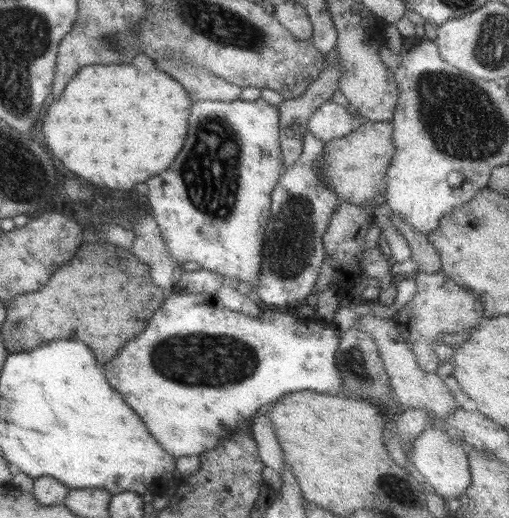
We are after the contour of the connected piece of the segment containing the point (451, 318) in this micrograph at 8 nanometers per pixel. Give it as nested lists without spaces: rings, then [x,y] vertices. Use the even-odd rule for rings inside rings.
[[[441,269],[433,273],[415,272],[413,278],[417,286],[416,294],[403,307],[395,310],[393,319],[401,337],[416,355],[417,365],[423,371],[435,372],[438,361],[433,345],[441,342],[445,333],[460,334],[476,327],[484,309],[474,294],[457,286]]]

